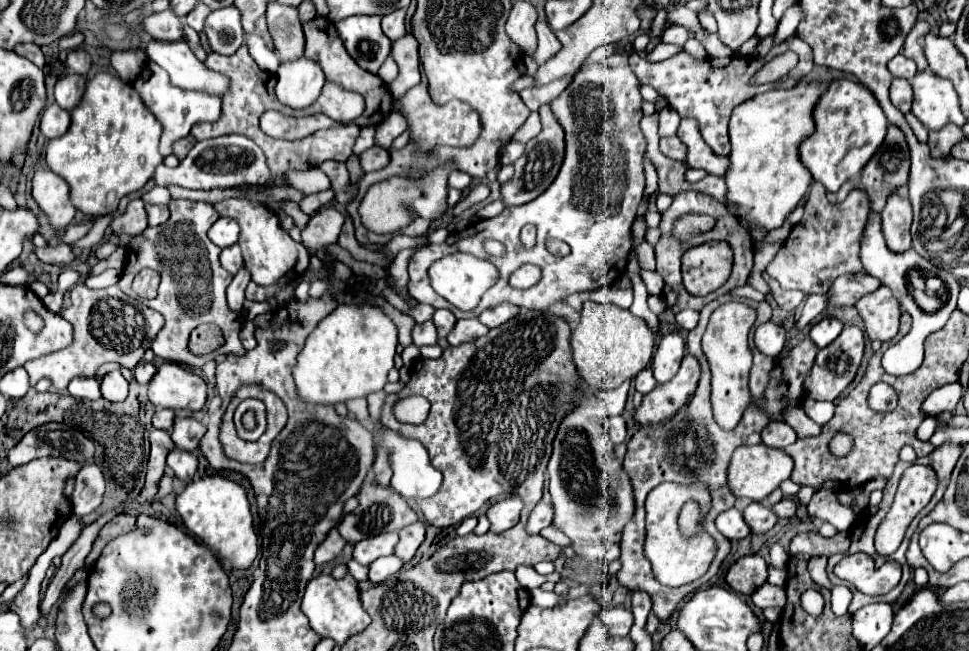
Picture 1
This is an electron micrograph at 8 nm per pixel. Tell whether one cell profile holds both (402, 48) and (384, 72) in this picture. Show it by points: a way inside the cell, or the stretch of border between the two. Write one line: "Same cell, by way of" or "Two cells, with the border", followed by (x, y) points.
Two cells, with the border (388, 84), (391, 83), (391, 81), (394, 81), (398, 75), (398, 65), (395, 59), (392, 58), (391, 54)

